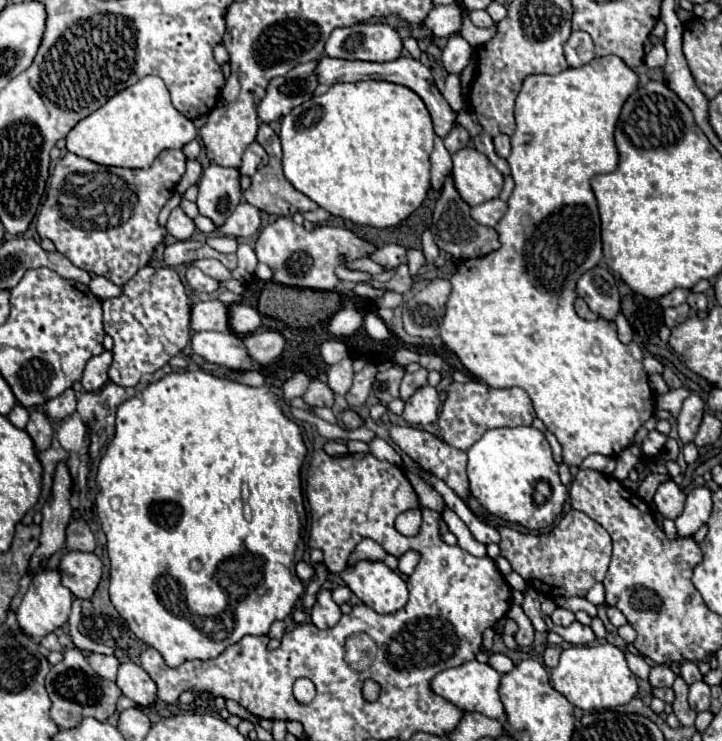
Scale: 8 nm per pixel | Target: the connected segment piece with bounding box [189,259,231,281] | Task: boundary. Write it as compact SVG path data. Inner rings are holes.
M199 259L199 261L191 261L189 265L195 265L199 267L205 275L217 279L217 281L225 281L225 279L231 279L231 271L227 267L223 267L219 261L215 259Z

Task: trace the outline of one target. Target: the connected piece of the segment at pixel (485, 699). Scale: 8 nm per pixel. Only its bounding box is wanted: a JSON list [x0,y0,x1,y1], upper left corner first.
[431,661,505,719]

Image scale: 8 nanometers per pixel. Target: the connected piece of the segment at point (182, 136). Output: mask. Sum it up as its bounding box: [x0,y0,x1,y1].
[67,75,195,169]

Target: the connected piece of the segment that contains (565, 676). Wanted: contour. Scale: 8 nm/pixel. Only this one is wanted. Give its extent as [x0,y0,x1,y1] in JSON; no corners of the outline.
[551,643,637,709]

